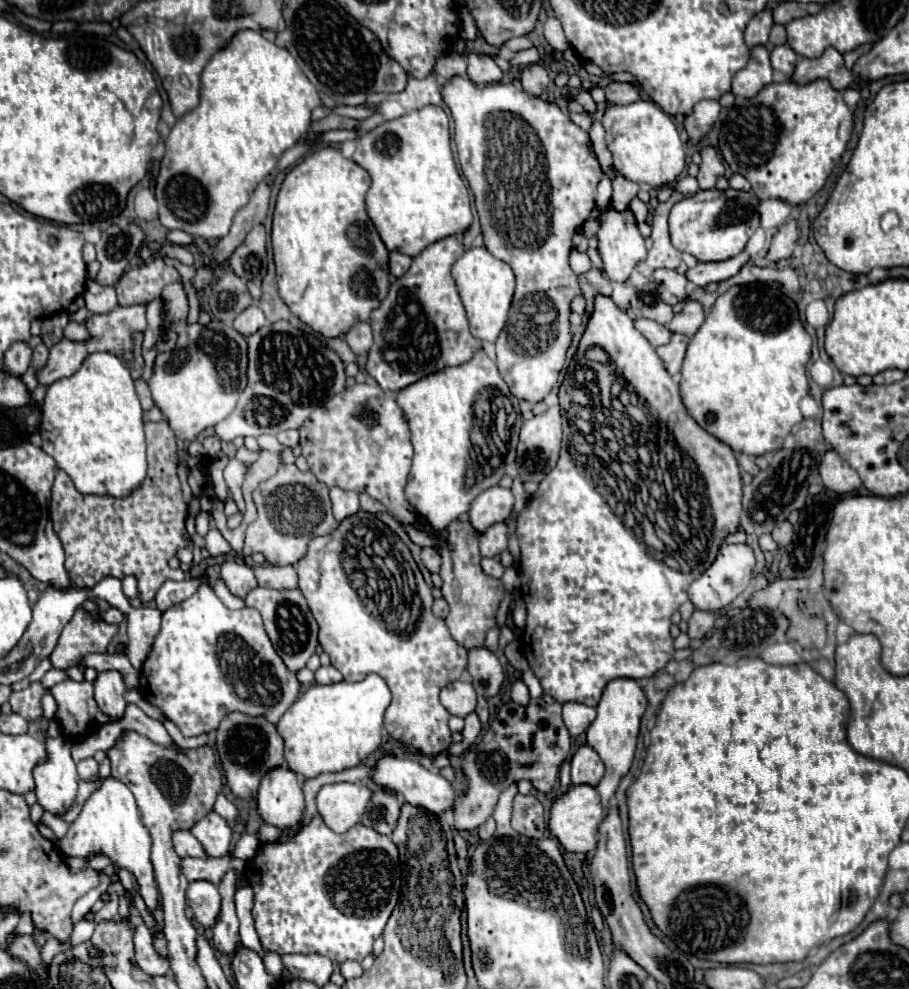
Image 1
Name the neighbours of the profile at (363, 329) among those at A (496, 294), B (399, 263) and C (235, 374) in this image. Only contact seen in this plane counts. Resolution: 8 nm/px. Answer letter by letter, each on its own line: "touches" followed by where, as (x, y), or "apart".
A: apart
B: apart
C: apart

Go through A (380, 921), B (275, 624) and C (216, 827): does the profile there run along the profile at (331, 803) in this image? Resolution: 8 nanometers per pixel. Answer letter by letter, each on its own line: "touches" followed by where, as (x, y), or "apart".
A: touches (332, 829)
B: apart
C: apart

